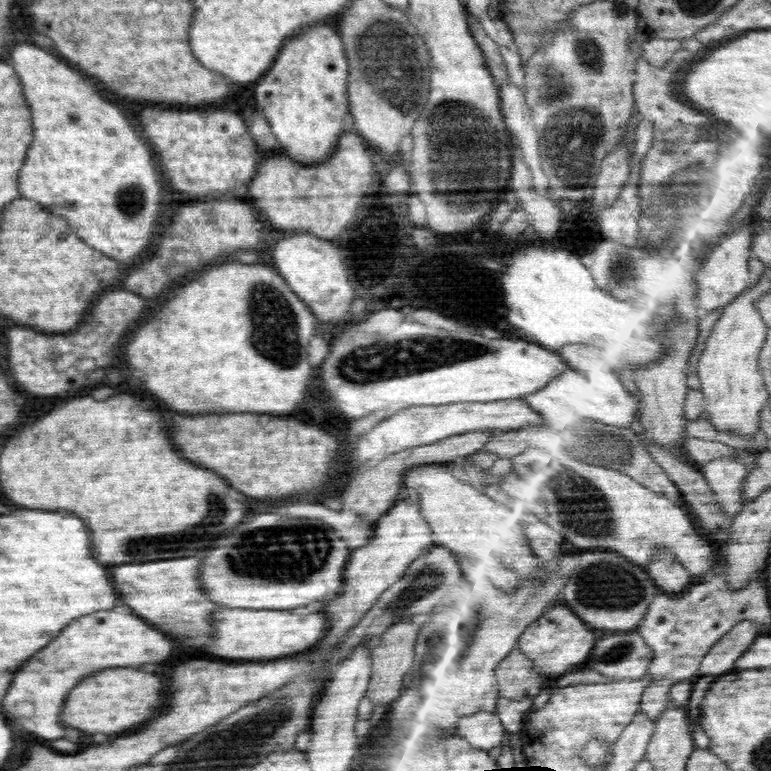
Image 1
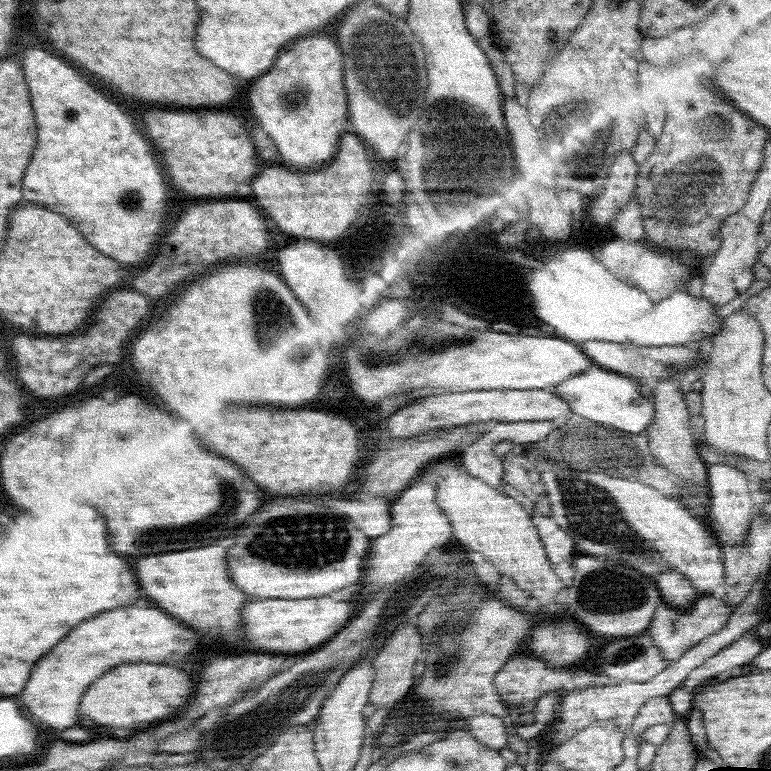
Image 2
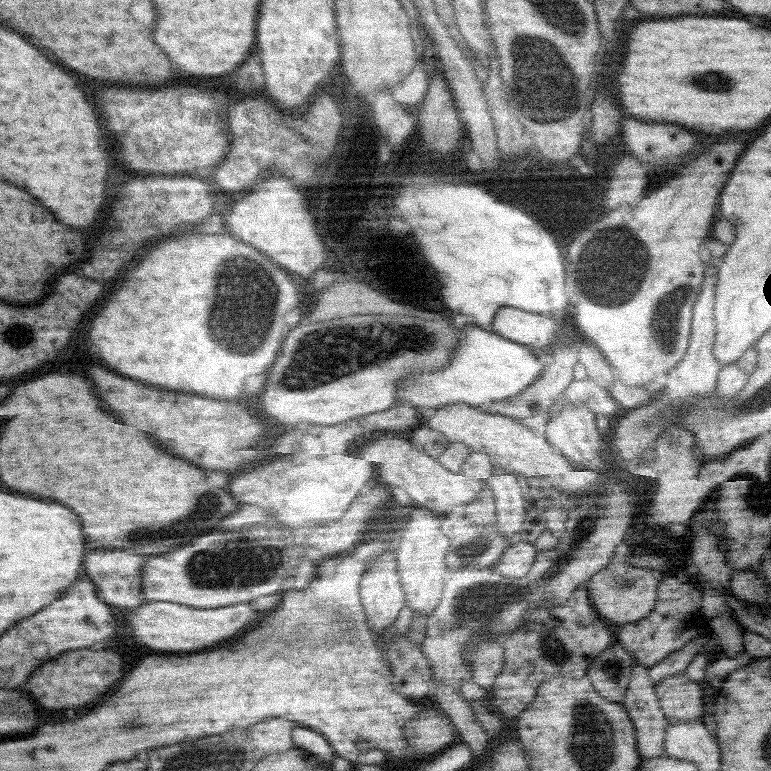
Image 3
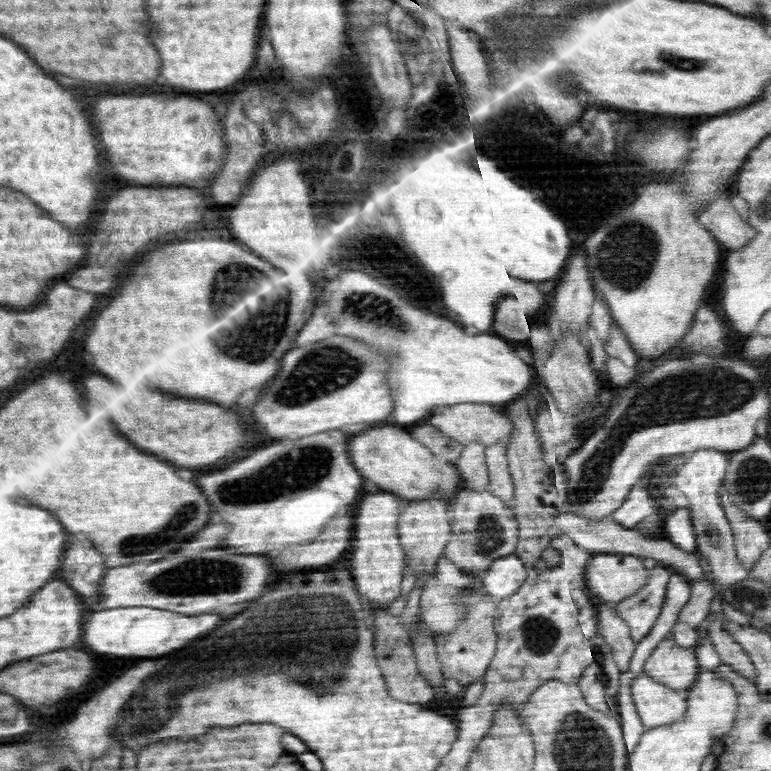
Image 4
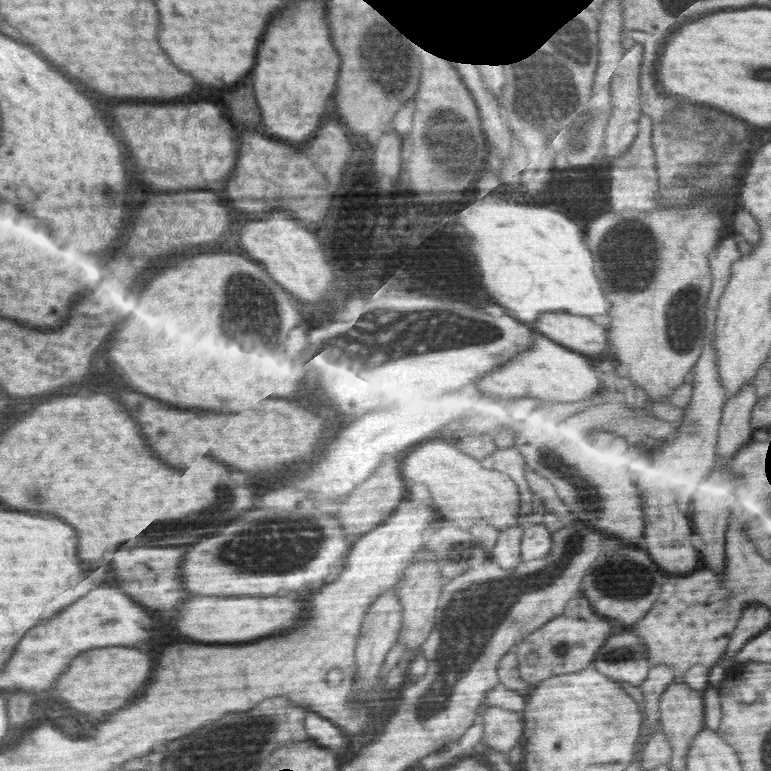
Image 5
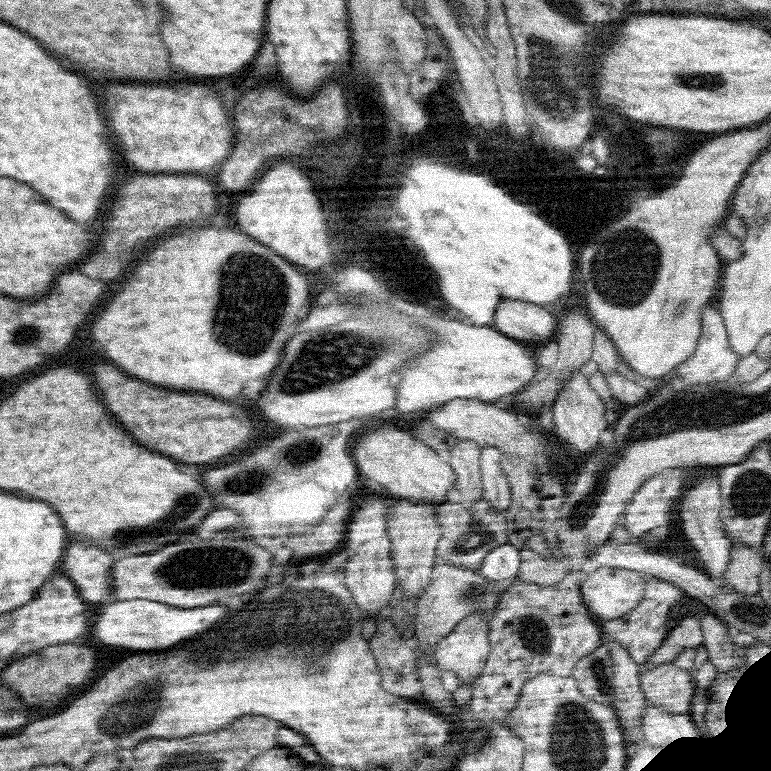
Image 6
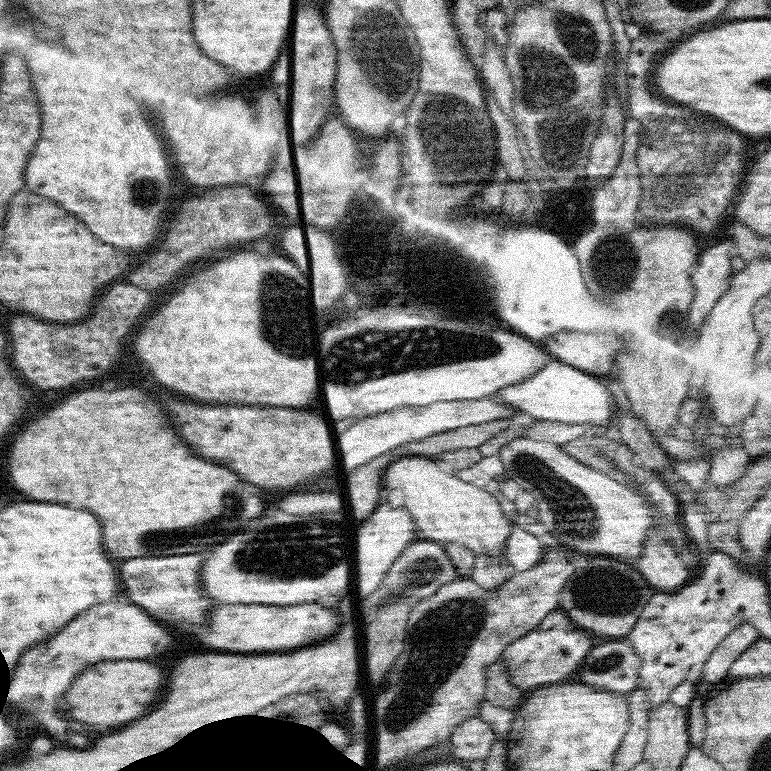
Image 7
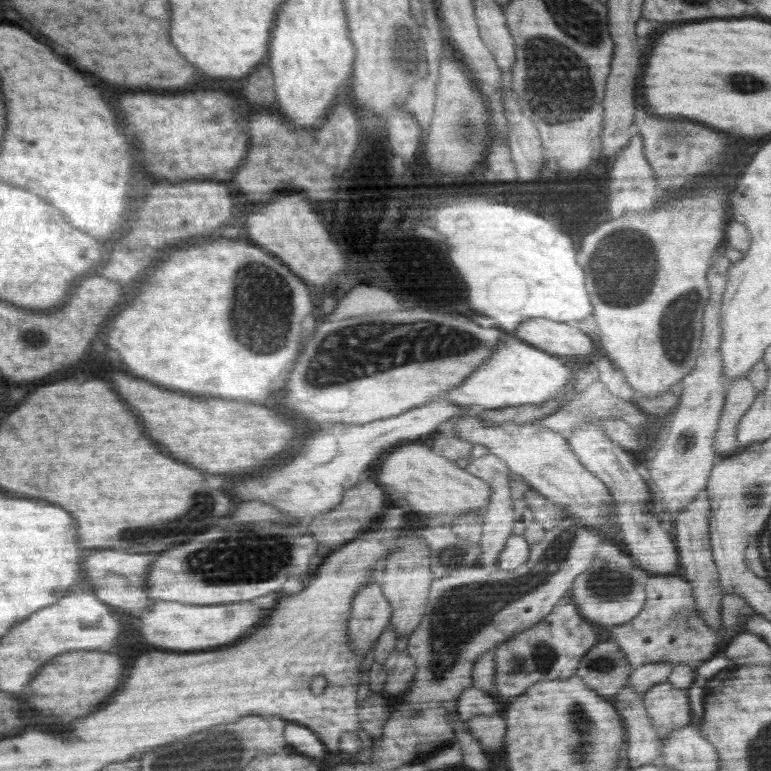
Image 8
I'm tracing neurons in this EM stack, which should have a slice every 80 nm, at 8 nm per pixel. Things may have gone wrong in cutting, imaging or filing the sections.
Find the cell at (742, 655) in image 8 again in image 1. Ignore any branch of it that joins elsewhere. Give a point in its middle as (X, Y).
(767, 652)

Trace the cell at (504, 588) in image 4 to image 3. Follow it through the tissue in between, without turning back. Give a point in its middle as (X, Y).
(517, 562)

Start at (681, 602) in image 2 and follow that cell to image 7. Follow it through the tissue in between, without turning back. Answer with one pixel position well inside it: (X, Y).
(661, 565)

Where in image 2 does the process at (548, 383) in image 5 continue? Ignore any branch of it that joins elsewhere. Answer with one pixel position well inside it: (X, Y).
(611, 399)

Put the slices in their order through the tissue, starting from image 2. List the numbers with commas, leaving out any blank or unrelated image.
2, 1, 7, 5, 8, 3, 6, 4

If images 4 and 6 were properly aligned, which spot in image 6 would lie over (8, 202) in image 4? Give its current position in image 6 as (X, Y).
(9, 188)

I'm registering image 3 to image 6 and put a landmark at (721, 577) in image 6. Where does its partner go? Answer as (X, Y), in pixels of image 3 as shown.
(733, 578)

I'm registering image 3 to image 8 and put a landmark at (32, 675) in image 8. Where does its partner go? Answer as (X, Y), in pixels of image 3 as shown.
(44, 676)

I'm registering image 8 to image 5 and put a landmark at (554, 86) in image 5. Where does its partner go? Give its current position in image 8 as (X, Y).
(569, 79)

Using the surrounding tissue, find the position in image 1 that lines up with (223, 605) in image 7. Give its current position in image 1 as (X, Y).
(202, 610)

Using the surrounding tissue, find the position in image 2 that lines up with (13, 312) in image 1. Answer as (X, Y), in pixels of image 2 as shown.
(10, 310)

